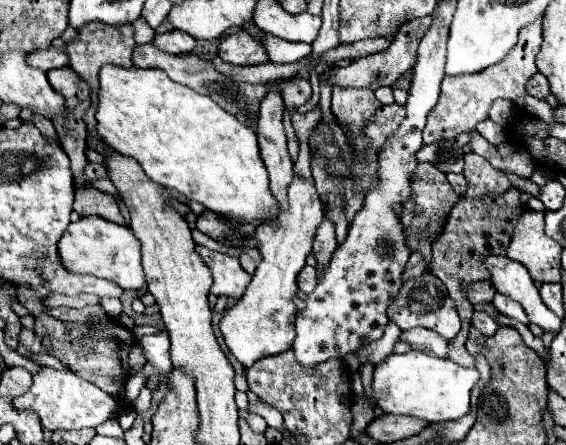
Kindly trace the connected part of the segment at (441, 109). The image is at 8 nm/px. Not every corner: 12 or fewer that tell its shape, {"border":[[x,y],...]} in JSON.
{"border":[[539,16],[499,64],[445,76],[423,144],[487,118],[495,98],[515,102],[537,72]]}

